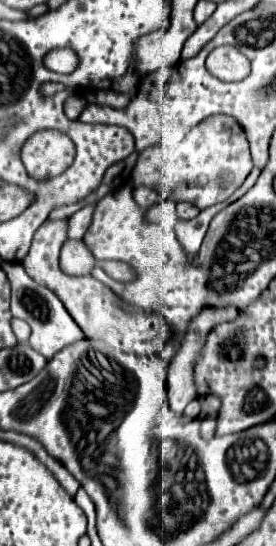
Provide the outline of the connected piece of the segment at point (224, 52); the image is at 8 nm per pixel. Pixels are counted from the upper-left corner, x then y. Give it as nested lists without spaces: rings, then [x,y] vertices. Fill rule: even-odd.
[[[218,46],[206,58],[206,68],[214,74],[214,70],[238,70],[238,74],[246,76],[250,70],[248,58],[234,46]]]

